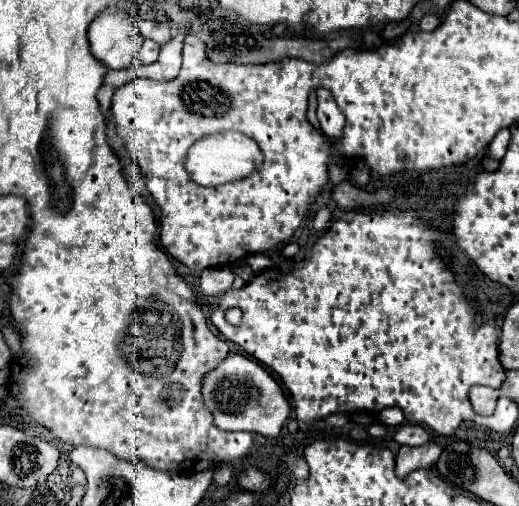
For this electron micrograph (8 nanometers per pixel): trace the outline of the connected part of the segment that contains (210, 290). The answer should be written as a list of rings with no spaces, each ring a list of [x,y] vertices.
[[[230,266],[226,268],[208,268],[200,276],[200,290],[204,296],[220,296],[230,290],[234,280],[234,272]]]

